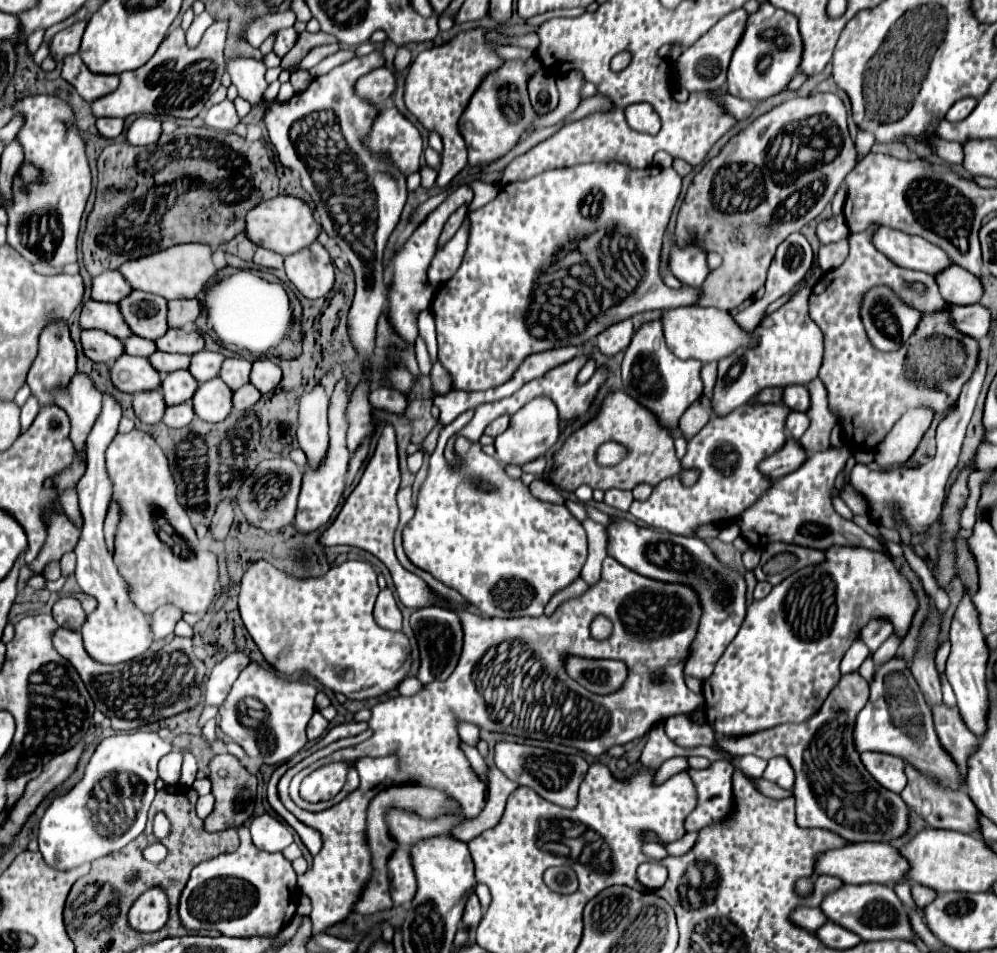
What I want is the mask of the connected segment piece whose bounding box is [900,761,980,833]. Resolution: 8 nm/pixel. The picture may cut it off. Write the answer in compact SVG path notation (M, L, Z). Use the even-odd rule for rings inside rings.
M904 761L904 765L906 765L904 771L906 771L906 777L908 777L908 785L904 787L904 791L900 795L906 801L906 805L912 811L916 811L920 817L924 817L924 821L930 827L952 829L952 831L960 831L960 833L980 831L978 819L976 819L978 817L976 805L970 801L966 791L942 789L942 785L934 785L934 781L930 781L930 777L922 777L922 773L918 773L918 769L914 769L908 761Z

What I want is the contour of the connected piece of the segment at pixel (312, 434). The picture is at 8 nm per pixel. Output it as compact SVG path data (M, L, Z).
M320 383L312 391L300 397L296 437L298 437L300 449L306 453L312 465L318 465L328 449L326 411L328 411L328 397Z

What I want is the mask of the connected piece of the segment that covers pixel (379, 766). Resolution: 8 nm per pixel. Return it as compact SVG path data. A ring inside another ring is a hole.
M360 733L356 737L348 737L348 739L340 739L336 743L330 743L328 747L312 753L310 757L306 757L304 761L300 761L298 765L294 765L292 769L288 769L280 783L278 783L278 793L280 793L280 801L284 803L284 807L298 819L302 821L304 825L316 829L320 835L322 835L322 849L320 853L314 857L314 863L312 863L312 869L306 871L302 877L298 877L298 887L302 893L306 893L310 899L312 899L312 913L310 913L310 919L312 919L312 933L318 935L318 933L324 933L328 927L336 925L336 923L342 923L354 909L356 901L362 897L364 893L364 887L366 883L370 881L372 877L372 861L370 861L370 849L368 849L368 841L366 841L366 809L370 805L370 801L384 789L388 787L394 787L394 785L406 785L410 783L408 775L400 771L398 767L398 757L396 755L388 755L388 757L378 757L378 759L358 759L356 763L356 769L358 769L358 775L360 784L358 789L354 793L350 793L344 801L340 801L338 805L334 805L332 809L326 809L326 811L320 811L320 813L310 813L310 811L304 811L300 809L290 797L288 797L288 785L290 785L290 779L300 771L304 769L304 763L310 763L314 759L322 759L342 747L350 747L350 743L360 743L368 739L366 733Z

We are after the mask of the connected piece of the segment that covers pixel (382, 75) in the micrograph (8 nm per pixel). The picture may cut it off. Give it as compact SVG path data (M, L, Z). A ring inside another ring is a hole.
M386 67L374 69L356 83L356 91L360 97L368 99L370 103L384 105L396 91L396 77Z

